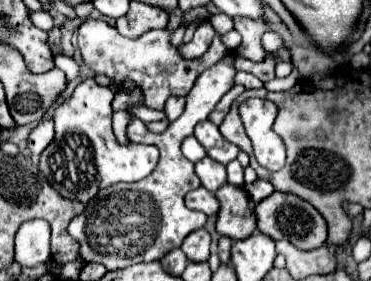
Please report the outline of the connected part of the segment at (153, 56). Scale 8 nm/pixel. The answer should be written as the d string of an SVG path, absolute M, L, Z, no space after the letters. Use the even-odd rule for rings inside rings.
M98 20L82 22L82 26L80 26L80 42L82 44L78 44L78 48L80 48L84 64L90 66L96 74L108 76L116 86L120 86L126 80L132 80L136 86L144 88L144 104L150 108L156 108L156 110L162 110L164 102L170 96L186 96L190 92L196 76L200 72L204 72L206 68L210 68L212 64L216 64L216 60L220 60L226 52L226 46L220 42L220 36L216 36L212 40L210 48L204 52L204 56L200 56L196 60L188 60L180 54L180 50L176 46L170 44L172 30L168 30L168 28L148 30L140 38L126 38L108 22L104 22L102 34L92 34L92 30L88 30L88 26L92 26L92 24L94 24L94 32L98 32L98 26L100 26Z

